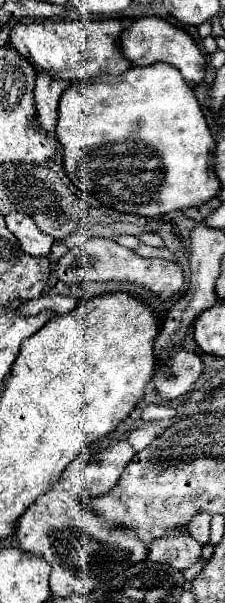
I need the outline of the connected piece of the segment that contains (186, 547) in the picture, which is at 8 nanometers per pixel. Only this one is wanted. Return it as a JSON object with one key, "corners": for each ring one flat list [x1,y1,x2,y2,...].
{"corners":[[184,529,184,535,164,535,150,543,148,547,148,559,156,563,168,563,180,571,188,569,192,563,196,563,202,555,200,543,190,537,190,533]]}

